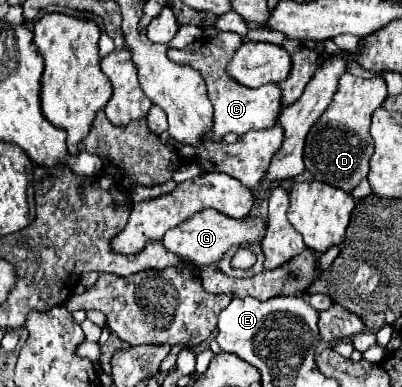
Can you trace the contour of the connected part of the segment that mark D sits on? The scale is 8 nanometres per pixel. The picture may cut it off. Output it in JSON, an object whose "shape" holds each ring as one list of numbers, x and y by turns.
{"shape":[[344,73,338,79,338,89,332,97,332,103,312,125,304,147,306,171,316,181,334,185,350,193,368,175,368,161,374,151,374,143,368,133,370,117,374,109,382,105,386,95,386,83,380,75,376,75,374,79,362,79]]}

